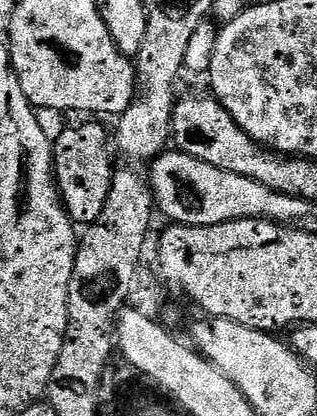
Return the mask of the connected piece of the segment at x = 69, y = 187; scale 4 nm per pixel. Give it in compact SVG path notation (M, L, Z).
M82 125L79 129L64 130L58 138L53 138L52 144L53 174L61 204L73 222L87 227L100 215L112 187L115 158L111 146L106 146L106 133L98 125L88 129Z

